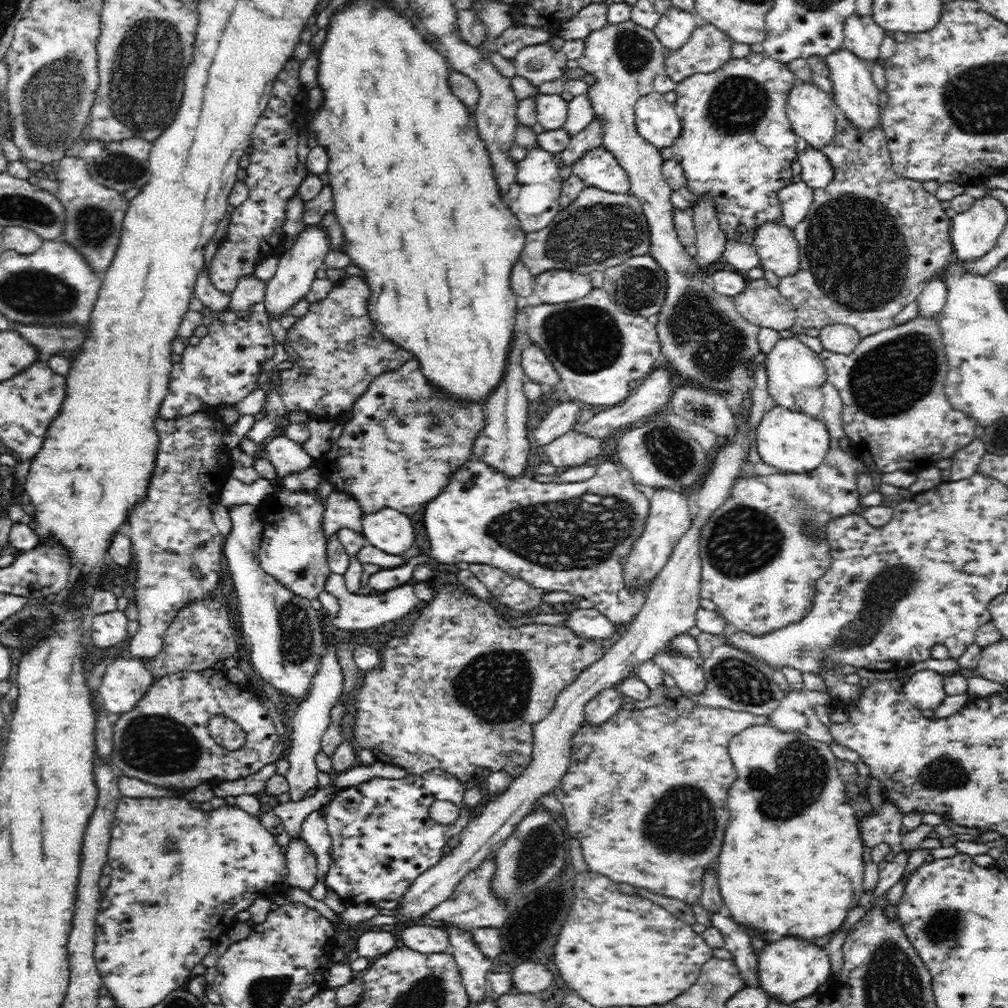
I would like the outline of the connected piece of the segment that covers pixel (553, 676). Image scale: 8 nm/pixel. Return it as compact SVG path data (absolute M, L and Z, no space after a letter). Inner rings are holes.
M436 584L436 586L434 600L420 611L420 616L414 620L412 632L403 638L391 638L380 653L382 666L365 672L360 690L354 698L354 706L356 706L356 726L354 728L356 740L362 748L370 749L374 753L376 760L396 764L396 766L404 768L410 774L423 774L424 772L440 769L465 783L470 776L477 772L478 768L486 768L491 772L504 770L513 777L517 777L521 770L524 770L524 767L531 761L534 738L532 726L546 718L546 715L555 705L557 694L570 686L582 671L601 660L606 654L606 649L599 642L574 635L574 631L566 626L526 624L514 628L499 616L492 604L479 599L467 590L459 590L451 584Z

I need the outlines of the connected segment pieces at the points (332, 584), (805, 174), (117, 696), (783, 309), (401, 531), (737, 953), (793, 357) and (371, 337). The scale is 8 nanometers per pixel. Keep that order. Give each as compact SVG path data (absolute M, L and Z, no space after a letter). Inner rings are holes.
M331 576L326 580L325 590L332 593L340 604L340 611L336 618L332 620L332 624L338 629L343 631L366 630L380 627L392 621L404 618L406 615L414 611L416 606L421 602L416 596L412 585L400 585L392 588L381 594L369 594L363 596L360 594L350 593L342 579Z
M808 147L802 155L797 158L801 164L802 181L813 190L825 188L832 182L835 169L831 166L829 159L821 152Z
M116 658L106 668L98 680L100 702L109 712L122 714L132 710L148 692L148 688L156 683L156 675L150 672L150 662L132 660L132 658Z
M764 278L748 281L745 289L740 294L733 296L733 300L740 315L744 316L750 323L760 326L760 328L772 328L779 331L789 330L796 323L796 307Z
M392 508L363 515L361 532L369 544L386 554L402 555L415 545L410 517Z
M718 911L710 914L711 926L717 928L723 936L725 947L732 952L732 961L740 968L740 975L744 979L745 986L758 987L757 982L757 956L754 954L754 949L750 944L750 934L742 928L732 917L722 916Z
M781 338L770 352L763 355L763 358L768 377L768 392L776 406L800 412L794 402L794 395L820 388L827 382L825 366L819 354L796 338Z
M358 272L329 290L328 296L312 302L306 315L287 330L290 348L300 354L296 362L280 367L277 392L287 410L336 414L350 410L350 404L363 396L376 376L400 368L414 359L412 351L388 339L368 314L370 287Z

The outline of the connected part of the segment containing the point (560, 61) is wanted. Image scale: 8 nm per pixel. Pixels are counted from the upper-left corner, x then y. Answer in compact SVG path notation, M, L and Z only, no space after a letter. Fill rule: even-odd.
M546 43L525 46L516 54L512 61L516 68L516 75L526 78L534 86L561 78L567 68L567 58L564 55L564 51L555 50L550 45L546 45Z

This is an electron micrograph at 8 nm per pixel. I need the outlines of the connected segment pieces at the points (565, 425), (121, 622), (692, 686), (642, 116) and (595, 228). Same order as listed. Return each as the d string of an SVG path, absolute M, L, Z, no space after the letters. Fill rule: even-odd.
M578 401L561 402L544 418L544 424L539 424L533 430L536 442L543 446L566 434L572 430L581 412Z
M116 610L90 618L90 635L93 645L107 649L126 639L128 635L126 612Z
M660 650L651 659L662 668L662 671L670 674L676 682L676 692L687 694L700 694L706 688L703 668L695 664L694 659L684 657L678 653L668 653Z
M656 91L641 96L636 101L634 116L640 138L658 151L672 147L680 137L681 123L674 105Z
M586 187L566 208L552 219L552 222L540 230L529 232L525 236L524 249L520 260L528 267L529 274L538 276L552 269L568 270L588 275L590 272L604 272L607 268L618 266L626 259L648 255L650 252L649 228L641 202L629 193L620 194L602 191L595 187Z

